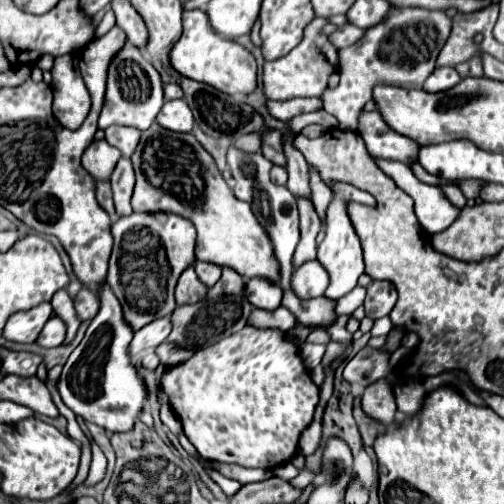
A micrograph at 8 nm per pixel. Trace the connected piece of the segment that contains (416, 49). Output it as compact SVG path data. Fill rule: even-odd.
M392 8L392 16L388 16L388 20L384 20L384 24L378 24L376 28L366 30L364 40L356 42L354 46L340 49L340 84L336 88L328 87L326 92L323 92L320 98L324 100L324 110L338 118L342 130L354 130L354 124L358 120L358 112L364 108L366 102L372 100L374 86L392 84L422 87L428 74L434 70L436 56L438 56L440 48L444 46L444 40L448 38L450 26L452 26L452 22L444 12L430 12L430 10L422 10L422 8L408 8L408 10Z

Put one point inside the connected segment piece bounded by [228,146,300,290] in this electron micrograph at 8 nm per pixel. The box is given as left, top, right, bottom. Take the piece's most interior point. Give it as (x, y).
(274, 206)

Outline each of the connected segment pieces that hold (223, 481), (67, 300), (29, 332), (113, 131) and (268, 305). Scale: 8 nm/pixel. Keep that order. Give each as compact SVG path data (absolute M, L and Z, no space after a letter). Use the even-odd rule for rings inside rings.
M205 468L205 471L208 474L210 474L210 476L212 476L212 478L216 480L216 482L218 482L218 486L222 488L222 492L224 492L224 494L226 494L228 498L230 498L230 496L234 496L234 494L236 494L236 492L240 490L240 484L238 484L238 482L234 482L234 480L228 480L226 476L222 476L222 474L218 474L216 470Z
M58 290L54 296L52 296L52 308L54 308L54 314L60 316L66 326L68 326L68 336L66 336L66 342L70 342L80 326L80 320L76 318L76 312L74 312L74 304L72 304L72 298L68 296L68 292L64 290Z
M40 304L24 310L24 312L14 312L6 326L4 326L4 338L14 340L14 342L34 342L40 334L42 322L40 322Z
M110 126L106 132L106 140L116 146L122 156L132 156L132 152L136 150L138 138L140 138L140 130L138 128L130 128L130 126Z
M260 276L250 278L248 280L248 300L252 300L256 308L272 312L278 306L282 306L282 288Z

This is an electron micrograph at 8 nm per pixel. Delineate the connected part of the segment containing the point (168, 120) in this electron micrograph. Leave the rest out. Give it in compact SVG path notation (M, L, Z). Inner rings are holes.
M178 98L178 100L166 100L166 104L160 110L160 116L156 116L156 122L160 122L162 128L174 132L190 132L194 118L186 100Z

